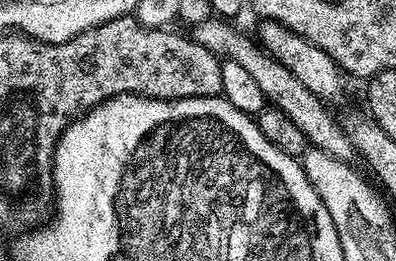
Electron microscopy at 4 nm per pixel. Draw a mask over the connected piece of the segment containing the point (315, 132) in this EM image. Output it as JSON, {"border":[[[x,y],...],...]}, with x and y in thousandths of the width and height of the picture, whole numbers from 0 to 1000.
{"border":[[[538,69],[492,96],[482,111],[480,134],[510,176],[520,176],[520,192],[530,192],[543,215],[604,238],[609,253],[619,257],[624,276],[649,307],[669,387],[684,410],[712,421],[712,437],[732,448],[753,479],[753,498],[763,498],[763,513],[773,513],[785,563],[854,605],[869,628],[889,628],[902,609],[894,544],[884,544],[871,487],[864,475],[856,479],[846,452],[828,433],[831,402],[793,360],[783,360],[783,345],[773,345],[773,330],[763,330],[763,314],[753,314],[753,299],[742,299],[742,284],[732,284],[732,268],[722,268],[722,253],[712,253],[712,238],[689,226],[674,199],[649,180],[639,157],[636,172],[601,111],[583,107],[576,92],[583,88],[573,73]]]}

